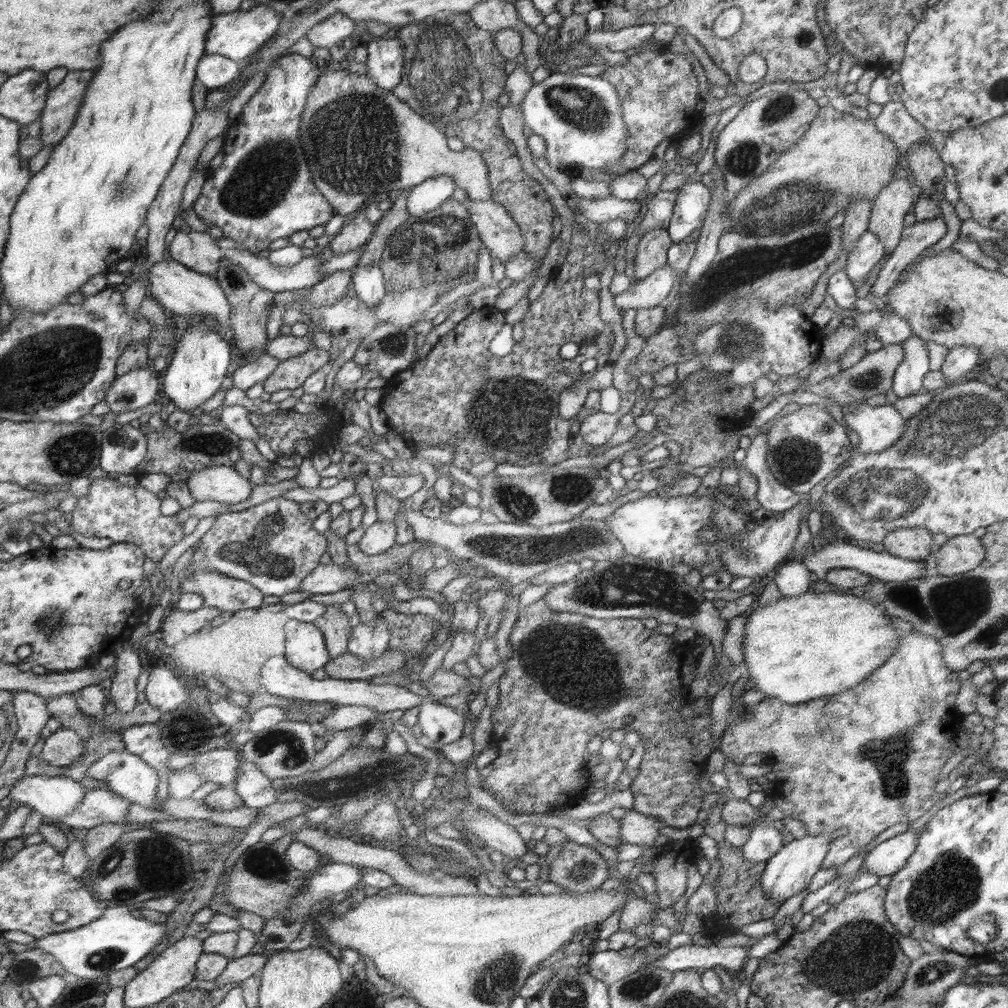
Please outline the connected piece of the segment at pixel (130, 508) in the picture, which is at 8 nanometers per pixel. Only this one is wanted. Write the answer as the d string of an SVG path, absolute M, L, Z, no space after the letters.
M107 475L93 478L88 487L88 495L76 502L76 508L68 516L71 529L88 538L109 538L114 543L126 543L142 548L146 557L158 563L174 544L183 537L183 524L176 522L174 516L161 514L161 500L156 494L142 486L123 486Z

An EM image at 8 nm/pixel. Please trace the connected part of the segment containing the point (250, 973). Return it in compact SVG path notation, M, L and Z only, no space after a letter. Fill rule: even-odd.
M265 952L261 954L246 954L240 958L233 958L228 964L224 973L218 977L215 981L216 988L218 990L230 983L240 983L246 981L246 979L254 977L256 973L260 973L264 969L264 964L267 961L267 954Z

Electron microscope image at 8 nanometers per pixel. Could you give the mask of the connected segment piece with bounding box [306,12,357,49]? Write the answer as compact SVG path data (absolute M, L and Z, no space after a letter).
M338 12L336 15L332 15L330 19L314 26L306 34L306 37L316 48L332 49L332 47L340 45L346 38L349 38L356 25L354 21L350 20L350 17Z

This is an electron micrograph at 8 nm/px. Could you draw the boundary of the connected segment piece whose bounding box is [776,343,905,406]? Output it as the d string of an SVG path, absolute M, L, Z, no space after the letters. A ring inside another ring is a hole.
M900 343L883 345L875 352L866 353L861 360L850 368L842 369L836 376L828 377L816 384L809 384L807 378L798 379L797 374L781 376L776 389L782 393L792 393L794 390L808 390L822 398L833 398L838 406L865 402L868 397L885 394L893 385L893 376L898 365L904 360L904 349Z

